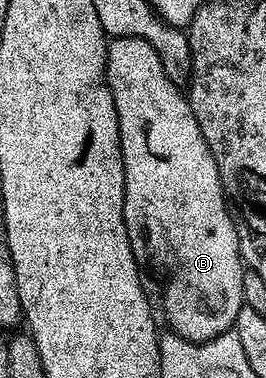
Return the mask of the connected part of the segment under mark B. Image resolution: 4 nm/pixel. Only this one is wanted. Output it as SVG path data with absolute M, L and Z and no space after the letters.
M112 37L107 43L107 86L111 89L113 103L117 107L117 123L119 124L119 142L123 156L123 170L125 171L125 203L123 204L123 218L125 231L129 235L131 250L140 266L152 269L163 280L163 313L167 316L170 332L181 335L190 341L208 341L222 333L232 332L235 328L237 311L241 311L244 304L242 295L242 277L245 270L243 256L239 254L237 231L231 218L231 211L227 204L227 196L223 193L221 179L217 171L217 163L209 151L209 143L205 143L205 135L201 135L201 127L197 127L197 119L191 110L191 103L187 94L180 86L165 75L157 51L144 38Z

